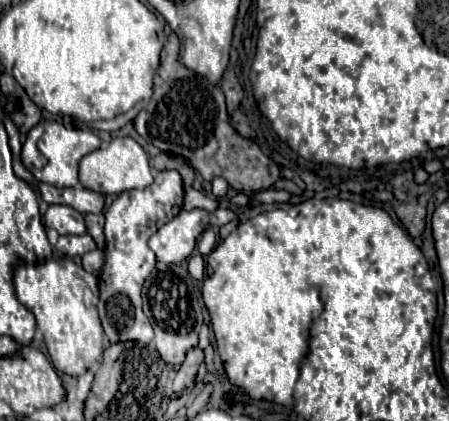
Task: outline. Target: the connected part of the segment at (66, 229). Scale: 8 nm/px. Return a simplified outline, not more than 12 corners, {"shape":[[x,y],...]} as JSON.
{"shape":[[50,205],[44,225],[60,235],[84,235],[82,213],[68,205]]}

